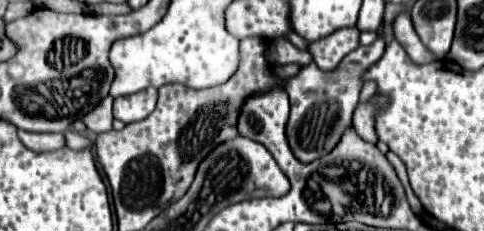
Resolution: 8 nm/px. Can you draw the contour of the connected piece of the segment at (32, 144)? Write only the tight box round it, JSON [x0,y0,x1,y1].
[18,130,66,152]

